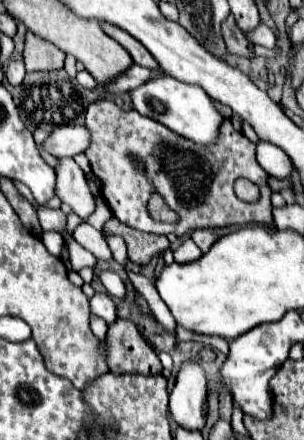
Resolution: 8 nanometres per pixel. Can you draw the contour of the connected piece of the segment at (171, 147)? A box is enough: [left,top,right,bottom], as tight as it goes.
[84,100,274,236]

